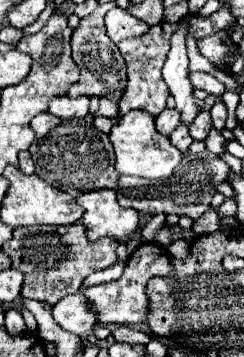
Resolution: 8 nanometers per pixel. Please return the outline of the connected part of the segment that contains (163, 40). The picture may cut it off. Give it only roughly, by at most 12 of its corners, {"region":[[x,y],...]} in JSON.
{"region":[[178,24],[118,44],[128,66],[120,114],[158,116],[170,92],[160,70]]}

